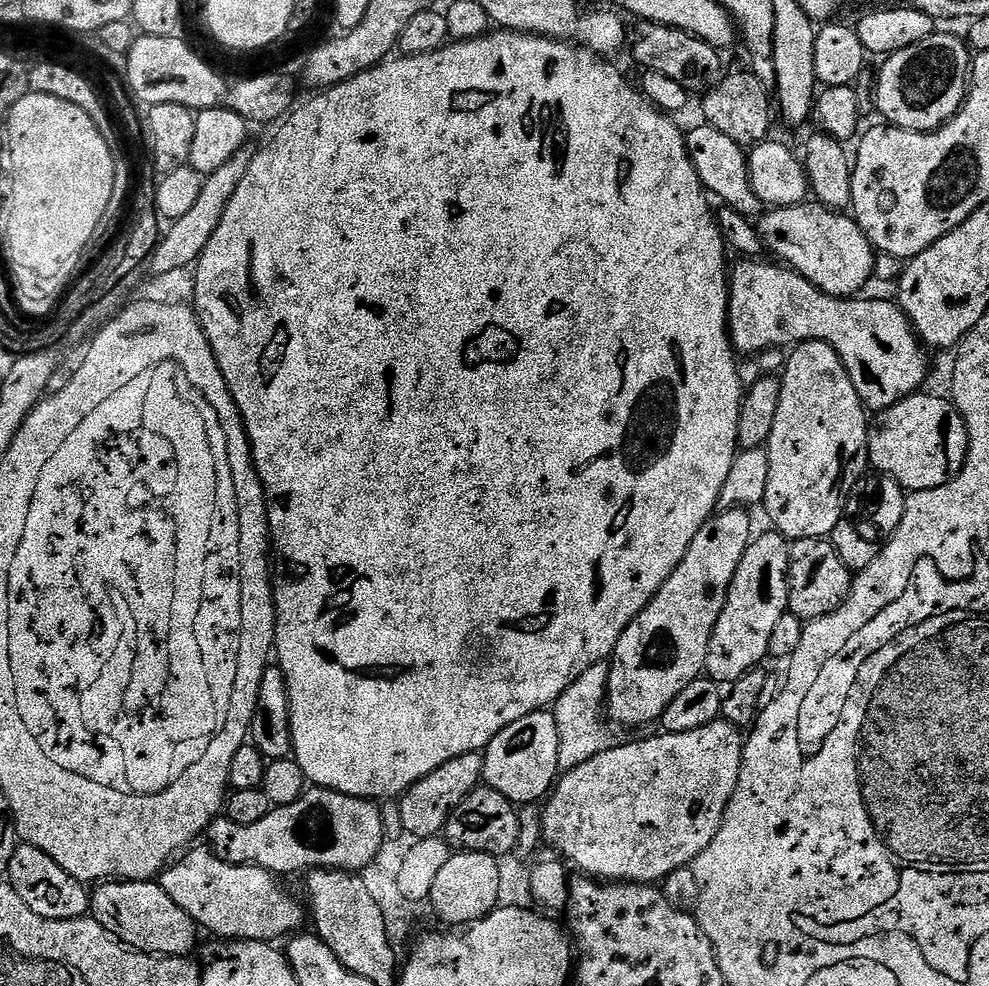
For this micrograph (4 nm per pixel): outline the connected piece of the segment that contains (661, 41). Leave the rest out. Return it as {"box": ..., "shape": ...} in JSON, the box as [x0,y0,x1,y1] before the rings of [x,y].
{"box":[631,22,722,94],"shape":[[[644,22],[640,24],[636,37],[631,37],[632,56],[642,68],[662,72],[668,78],[674,78],[676,82],[682,82],[682,86],[688,89],[689,93],[700,94],[705,90],[716,87],[722,79],[720,72],[721,53],[702,38],[685,32],[683,28],[672,28],[669,24],[657,24]]]}

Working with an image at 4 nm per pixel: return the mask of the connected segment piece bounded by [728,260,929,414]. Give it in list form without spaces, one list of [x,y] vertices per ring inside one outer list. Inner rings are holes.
[[[744,260],[731,269],[728,321],[737,353],[760,354],[756,352],[774,344],[792,346],[805,340],[824,340],[842,358],[864,407],[876,414],[925,387],[929,353],[895,299],[827,296],[799,272],[776,264]]]

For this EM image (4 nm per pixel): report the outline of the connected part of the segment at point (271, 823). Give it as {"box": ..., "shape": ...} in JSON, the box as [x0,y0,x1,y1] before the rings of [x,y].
{"box":[206,787,386,874],"shape":[[[309,787],[304,795],[294,802],[273,807],[266,818],[259,822],[239,824],[221,814],[206,829],[207,843],[217,855],[232,864],[254,864],[258,868],[267,868],[274,874],[280,872],[300,872],[313,869],[340,869],[344,872],[359,873],[367,868],[375,858],[386,839],[384,816],[375,799],[362,796],[348,796],[334,788]]]}

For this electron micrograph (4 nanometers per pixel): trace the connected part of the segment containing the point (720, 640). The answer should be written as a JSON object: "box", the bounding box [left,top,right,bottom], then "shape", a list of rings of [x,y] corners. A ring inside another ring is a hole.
{"box":[707,530,792,682],"shape":[[[767,530],[749,544],[726,598],[726,606],[714,626],[708,651],[707,675],[713,680],[731,682],[751,668],[763,665],[768,656],[774,625],[788,611],[788,567],[792,561],[789,541],[775,530]]]}

